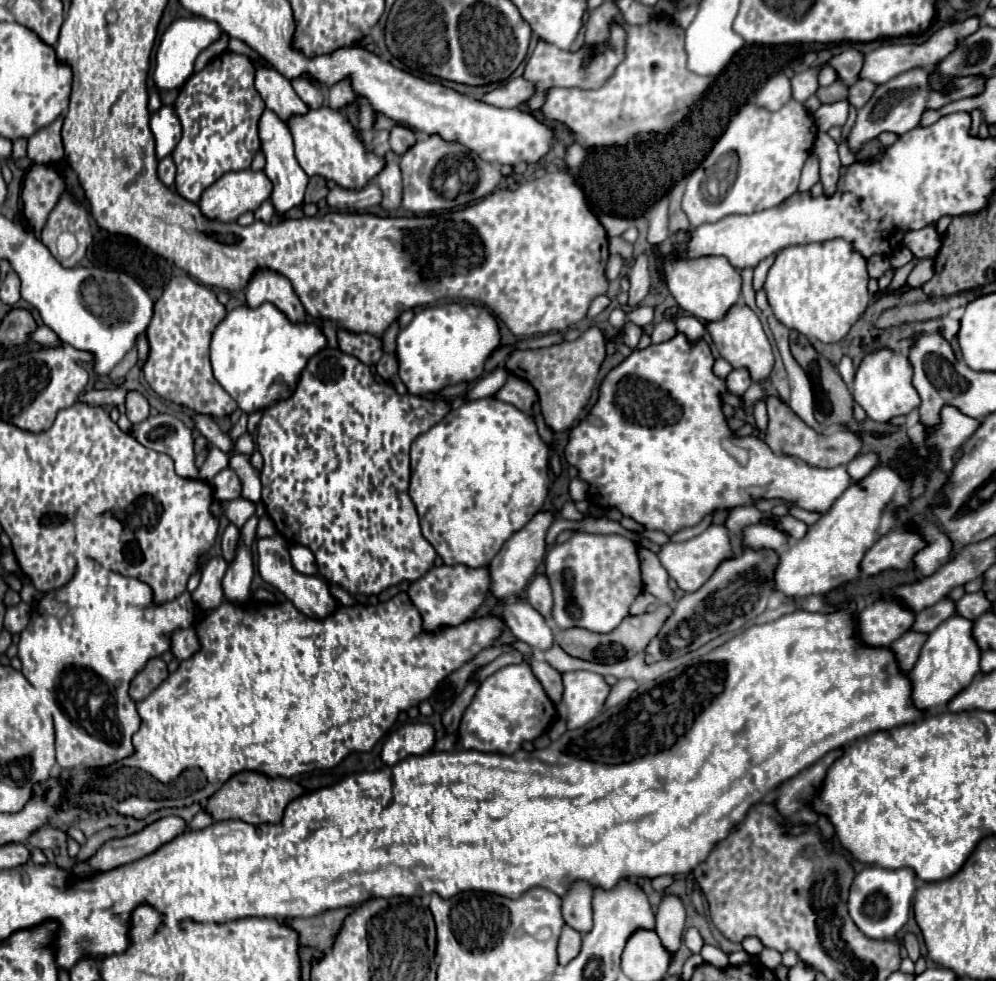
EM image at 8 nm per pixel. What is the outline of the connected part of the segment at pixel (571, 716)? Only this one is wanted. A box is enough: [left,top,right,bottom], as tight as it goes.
[558,671,610,729]

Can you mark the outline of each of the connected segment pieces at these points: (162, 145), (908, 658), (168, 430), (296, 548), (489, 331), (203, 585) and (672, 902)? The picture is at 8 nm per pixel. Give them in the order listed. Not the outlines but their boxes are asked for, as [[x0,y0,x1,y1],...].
[[150,105,182,159],[890,631,928,673],[130,413,198,479],[290,545,318,575],[396,303,500,395],[192,557,226,609],[656,895,684,953]]

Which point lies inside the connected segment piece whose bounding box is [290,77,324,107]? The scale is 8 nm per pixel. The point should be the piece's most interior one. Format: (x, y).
(306, 91)

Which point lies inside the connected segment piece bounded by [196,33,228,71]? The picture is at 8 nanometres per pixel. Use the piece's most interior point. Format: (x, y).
(213, 50)

